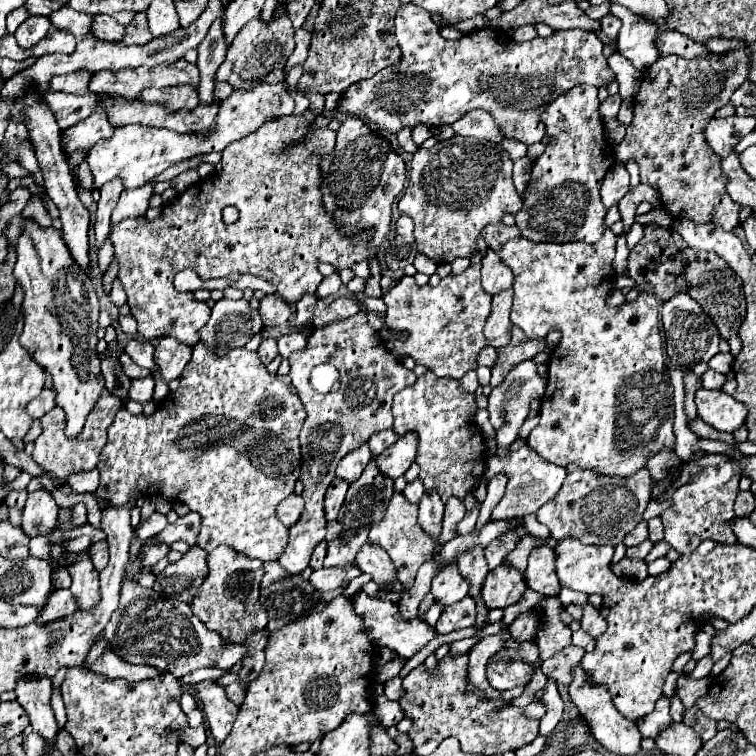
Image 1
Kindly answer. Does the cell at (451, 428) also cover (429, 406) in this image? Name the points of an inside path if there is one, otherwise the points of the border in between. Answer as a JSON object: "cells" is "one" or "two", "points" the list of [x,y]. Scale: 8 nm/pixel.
{"cells":"one","points":[[435,422]]}

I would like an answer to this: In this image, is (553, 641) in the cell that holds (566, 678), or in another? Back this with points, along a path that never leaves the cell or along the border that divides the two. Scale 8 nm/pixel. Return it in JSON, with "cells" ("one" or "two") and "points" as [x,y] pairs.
{"cells":"two","points":[[542,662],[554,656],[557,652],[561,652],[567,646],[572,645]]}

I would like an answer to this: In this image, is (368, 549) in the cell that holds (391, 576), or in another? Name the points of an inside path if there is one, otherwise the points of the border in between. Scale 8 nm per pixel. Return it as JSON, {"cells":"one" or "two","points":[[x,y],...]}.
{"cells":"one","points":[[379,565]]}

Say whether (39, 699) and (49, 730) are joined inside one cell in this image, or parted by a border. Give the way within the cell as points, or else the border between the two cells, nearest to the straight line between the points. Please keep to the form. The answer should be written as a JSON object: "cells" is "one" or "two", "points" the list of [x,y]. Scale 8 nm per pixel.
{"cells":"one","points":[[43,711]]}

